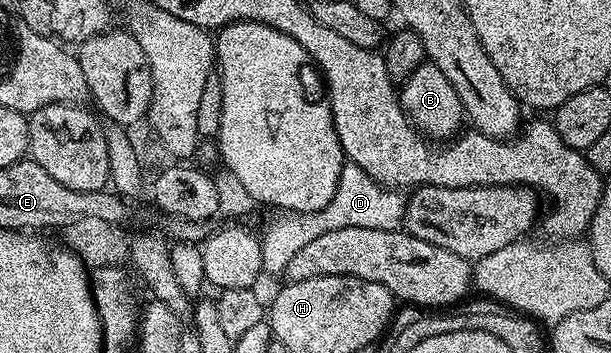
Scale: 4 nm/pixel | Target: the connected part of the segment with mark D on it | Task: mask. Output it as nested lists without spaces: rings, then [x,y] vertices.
[[[347,161],[340,172],[340,180],[336,184],[336,196],[332,196],[332,200],[324,208],[320,208],[311,214],[296,214],[293,212],[282,212],[266,226],[266,231],[261,231],[262,240],[262,268],[267,275],[279,274],[285,275],[288,268],[288,260],[292,260],[292,256],[296,256],[296,252],[300,252],[300,248],[304,248],[312,240],[316,240],[316,236],[324,236],[324,232],[336,232],[336,228],[380,228],[381,230],[396,230],[402,226],[404,220],[404,212],[406,211],[406,198],[403,197],[397,189],[381,186],[376,180],[372,180],[372,176],[368,176],[368,172],[364,172],[364,168],[360,168],[356,163]]]

